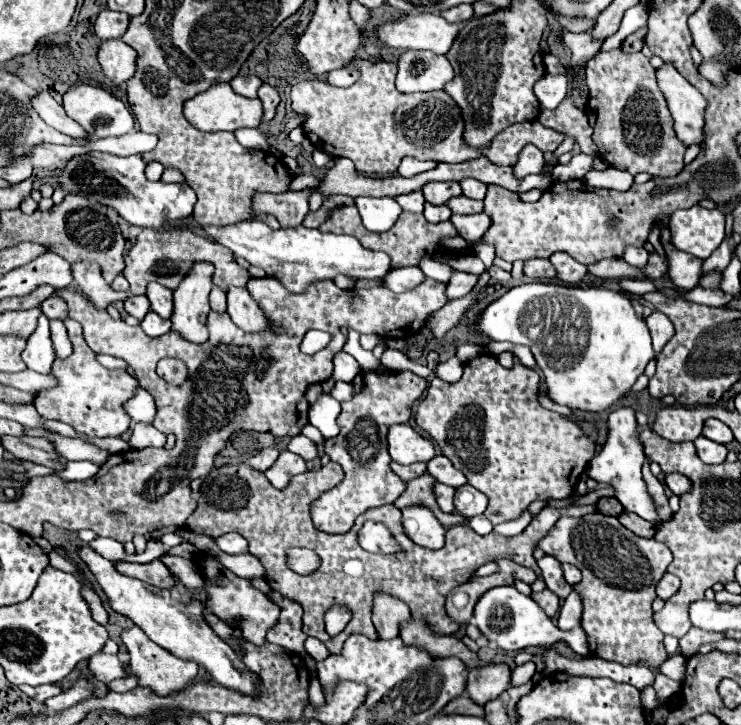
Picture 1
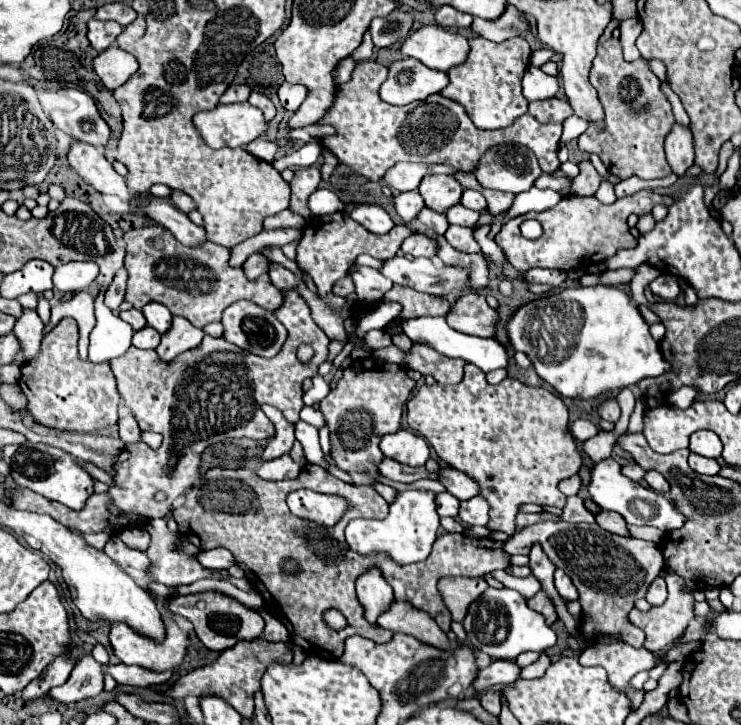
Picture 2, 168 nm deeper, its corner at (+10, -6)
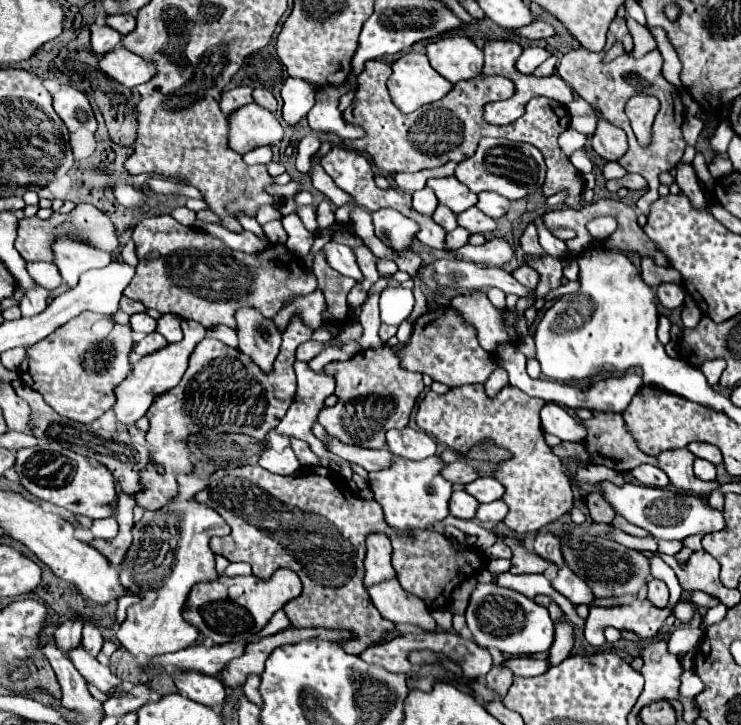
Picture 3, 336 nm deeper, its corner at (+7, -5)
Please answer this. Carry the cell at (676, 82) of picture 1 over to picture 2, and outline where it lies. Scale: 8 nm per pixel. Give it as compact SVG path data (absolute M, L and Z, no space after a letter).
M674 124L666 138L666 160L676 176L684 176L694 164L694 138L692 132L680 124Z

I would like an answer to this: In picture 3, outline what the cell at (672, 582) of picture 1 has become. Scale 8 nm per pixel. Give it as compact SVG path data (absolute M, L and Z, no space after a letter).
M651 579L649 581L649 591L647 591L647 599L657 605L657 607L667 607L667 601L669 601L669 591L667 591L667 585L659 579Z

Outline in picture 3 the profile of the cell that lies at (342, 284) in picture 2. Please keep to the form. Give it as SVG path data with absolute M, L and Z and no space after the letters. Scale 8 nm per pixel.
M317 253L315 259L313 259L313 273L319 281L319 289L323 291L325 299L327 299L327 313L331 315L327 325L335 327L335 329L341 329L347 321L347 313L349 313L349 307L347 307L347 293L355 287L355 279L349 279L349 277L343 277L341 273L337 273L333 267L327 265L325 261L325 255L323 253Z

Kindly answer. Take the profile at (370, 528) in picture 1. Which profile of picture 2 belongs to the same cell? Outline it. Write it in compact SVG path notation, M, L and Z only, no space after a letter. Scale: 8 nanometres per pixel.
M398 490L386 518L352 520L346 526L348 546L358 554L386 552L398 564L412 564L412 562L426 560L436 540L438 526L440 526L434 498L436 498L436 492L430 492L430 490Z

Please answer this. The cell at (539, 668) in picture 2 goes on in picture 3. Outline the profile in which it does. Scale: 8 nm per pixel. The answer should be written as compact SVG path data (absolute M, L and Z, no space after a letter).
M561 621L557 623L555 627L555 641L549 649L549 665L559 665L569 653L571 653L571 647L573 647L573 625L569 621Z

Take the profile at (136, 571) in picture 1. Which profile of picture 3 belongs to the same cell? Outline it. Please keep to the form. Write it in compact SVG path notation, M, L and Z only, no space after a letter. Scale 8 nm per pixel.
M279 569L267 581L253 575L249 577L221 575L217 581L197 583L193 587L183 617L191 625L195 625L205 637L213 639L215 645L225 645L225 643L233 643L235 635L237 641L257 635L265 627L265 623L273 617L273 613L279 611L285 605L285 601L297 597L299 593L301 593L301 581L297 573L289 569Z

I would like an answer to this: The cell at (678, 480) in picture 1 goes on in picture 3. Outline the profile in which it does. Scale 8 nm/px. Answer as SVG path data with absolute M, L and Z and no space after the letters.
M639 465L631 473L639 483L647 487L667 487L669 485L669 477L655 465Z

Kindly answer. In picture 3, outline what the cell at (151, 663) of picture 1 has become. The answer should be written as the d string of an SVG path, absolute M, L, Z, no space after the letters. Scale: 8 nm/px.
M175 499L165 509L145 511L143 519L135 523L133 545L129 547L129 555L125 555L119 577L127 591L143 595L143 601L127 609L127 617L117 629L119 643L131 655L155 657L161 653L177 653L195 643L199 633L181 617L181 611L193 585L221 577L215 569L209 539L227 533L229 525L219 513L193 499Z

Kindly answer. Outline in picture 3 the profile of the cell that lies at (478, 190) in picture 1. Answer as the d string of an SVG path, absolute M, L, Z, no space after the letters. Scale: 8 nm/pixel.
M481 193L477 201L477 209L481 209L491 219L499 219L509 209L509 201L497 193Z

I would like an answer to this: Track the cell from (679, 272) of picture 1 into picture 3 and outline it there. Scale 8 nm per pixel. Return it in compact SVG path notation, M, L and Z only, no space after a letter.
M661 283L655 289L655 293L657 293L657 299L661 301L661 305L667 309L681 307L683 299L685 299L685 289L681 285L675 285L675 283Z

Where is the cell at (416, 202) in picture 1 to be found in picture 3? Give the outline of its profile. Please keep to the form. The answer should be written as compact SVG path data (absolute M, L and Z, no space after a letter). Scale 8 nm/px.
M429 187L419 189L419 191L413 193L413 209L417 213L421 213L421 215L433 215L433 211L437 209L437 205L439 205L439 201L437 201L435 193Z

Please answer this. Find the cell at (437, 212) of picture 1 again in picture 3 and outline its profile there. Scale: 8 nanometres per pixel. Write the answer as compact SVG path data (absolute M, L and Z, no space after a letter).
M439 205L439 207L435 209L435 213L433 213L433 221L439 223L445 231L453 231L453 229L457 227L457 215L455 215L451 209L443 207L443 205Z

